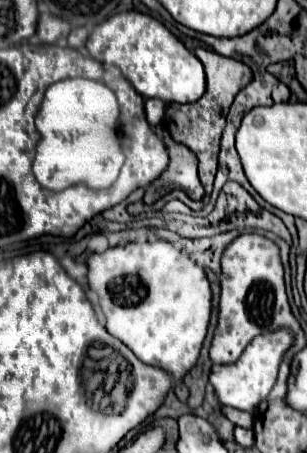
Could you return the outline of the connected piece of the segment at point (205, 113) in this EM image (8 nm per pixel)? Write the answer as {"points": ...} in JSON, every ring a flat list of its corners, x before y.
{"points":[[197,49,197,57,205,67,205,75,207,75,207,91,205,95,197,101,197,103,169,103,165,107,165,119,163,125,169,129,169,133,173,135,175,141,187,145,199,159,199,179,203,183,205,195,201,201,185,201,185,205,189,205,193,211,203,209,209,203,209,195,213,189,213,177,217,171,217,155,219,155,219,143,221,143,221,133,225,127,225,115,235,99,235,95,249,85,253,73,247,65,229,59,229,57,221,57,215,51,209,49]]}

